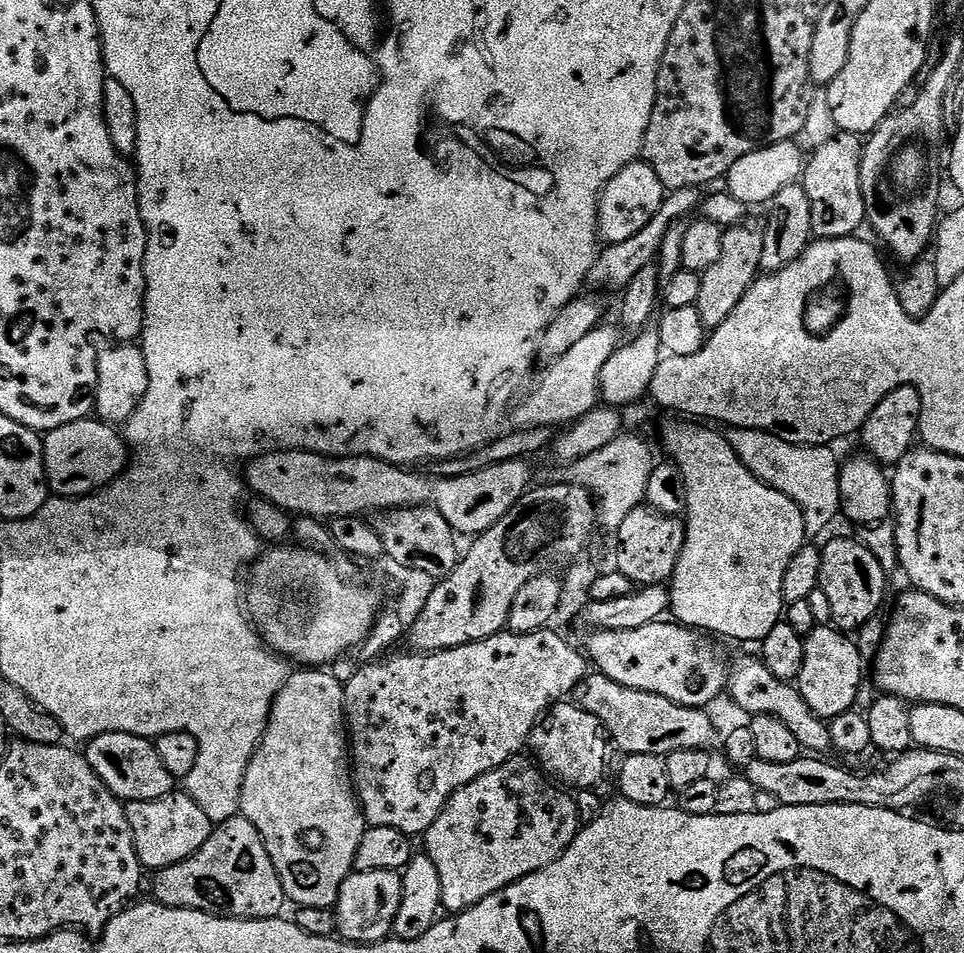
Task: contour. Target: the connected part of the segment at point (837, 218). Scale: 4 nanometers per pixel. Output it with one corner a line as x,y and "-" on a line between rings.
837,131
833,140
828,140
816,153
807,157
802,183
810,198
813,237
822,240
837,240
843,236
859,233
865,223
864,199
860,163
864,153
861,137
849,132

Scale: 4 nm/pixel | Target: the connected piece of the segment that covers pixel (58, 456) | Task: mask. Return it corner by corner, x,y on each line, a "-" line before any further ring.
89,418
58,426
43,437
44,463
72,464
73,497
91,496
92,493
108,487
120,477
130,460
130,449
121,433
111,424
99,418

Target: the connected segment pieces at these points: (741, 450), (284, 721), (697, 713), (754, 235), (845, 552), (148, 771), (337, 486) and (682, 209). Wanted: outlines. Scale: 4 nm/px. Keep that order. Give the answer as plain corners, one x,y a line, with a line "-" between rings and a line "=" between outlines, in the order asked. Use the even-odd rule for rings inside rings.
727,427
724,435
740,461
760,481
786,494
799,506
806,526
807,539
812,540
824,533
836,516
839,517
841,513
839,482
842,464
833,447
829,445
806,447
792,444
769,432
756,431
753,428
=
296,670
289,675
282,686
278,698
272,703
272,713
264,731
264,737
256,748
254,758
244,775
242,794
240,795
239,815
246,817
262,834
262,842
266,846
266,854
270,854
270,862
274,862
274,870
278,870
278,878
284,887
285,897
293,900
293,905
302,908
331,909
340,897
340,888
346,878
354,871
354,858
358,854
358,842
362,842
362,834
366,827
363,812
360,811
360,801
356,798
356,785
352,778
352,761
350,759
350,741
344,719
344,684
336,676
331,676
328,670
=
599,674
589,675
580,685
578,703
602,722
611,743
630,756
654,754
666,757
678,750
708,750
716,740
716,728
707,711
675,704
653,692
623,688
618,682
=
743,223
724,228
722,254
718,262
714,262
714,266
710,266
710,270
701,275
695,308
702,318
705,329
711,330
722,326
722,322
730,318
734,306
742,302
742,294
746,294
746,290
750,290
750,286
761,275
764,233
759,227
757,229
748,227
747,223
=
840,536
820,548
822,574
820,587
830,602
832,624
845,634
855,633
855,628
868,624
876,616
876,611
884,604
888,592
889,573
884,572
871,550
857,538
847,540
=
98,734
98,738
87,741
86,755
94,774
102,778
107,786
121,802
130,800
157,800
169,796
174,791
174,781
170,770
162,766
162,758
158,758
155,743
147,735
134,734
=
268,452
249,460
246,464
248,476
246,484
256,491
261,500
268,500
283,512
308,516
312,520
331,522
347,516
367,517
371,514
383,514
392,508
423,508
431,505
446,518
453,533
461,537
475,538
490,526
494,526
529,491
532,480
532,468
527,459
511,460
501,464
491,464
488,468
479,468
477,472
467,472
464,476
449,476
433,479
431,475
422,476
421,471
409,470
398,464
388,464
384,460
375,460
373,456
320,456
317,452
=
687,188
686,190
668,192
658,210
658,214
654,214
652,221
646,226
642,226
642,230
638,230
638,234
634,234
634,238
626,238
626,242
609,244
601,251
596,258
596,264
588,275
588,284
596,288
624,289
632,281
634,274
638,274
638,270
642,270
642,266
650,266
659,257
662,240
666,238
666,232
670,230
670,226
679,224
685,218
691,217
693,215
691,212
695,208
697,211
701,204
701,189

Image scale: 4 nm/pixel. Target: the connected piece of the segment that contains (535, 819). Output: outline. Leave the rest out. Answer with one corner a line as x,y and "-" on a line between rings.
524,758
508,760
459,788
444,804
442,814
438,814
428,831
423,833
423,851
430,862
434,862
438,882
442,882
440,902
445,913
465,912
470,906
482,902
482,898
490,898
490,894
526,878
526,874
548,868
550,862
568,849
582,827
575,799
557,787
531,759
520,759

